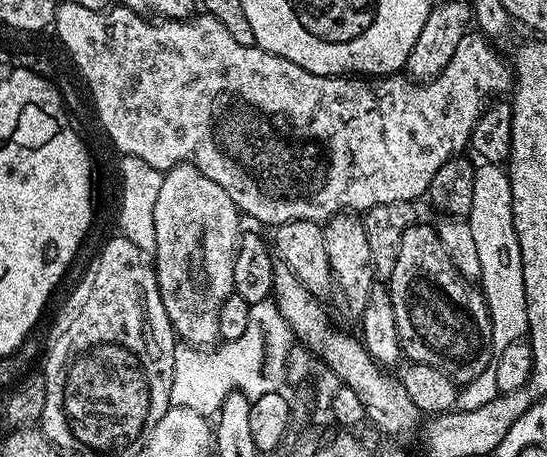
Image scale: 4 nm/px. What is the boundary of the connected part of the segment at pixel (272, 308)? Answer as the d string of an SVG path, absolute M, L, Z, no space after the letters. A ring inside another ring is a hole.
M267 298L251 305L249 324L239 339L220 342L213 348L198 347L178 342L174 349L173 384L170 387L171 406L189 407L206 417L218 414L221 403L233 392L243 393L251 400L263 395L280 392L287 381L287 363L295 336L291 325L280 313L280 309L272 298Z

